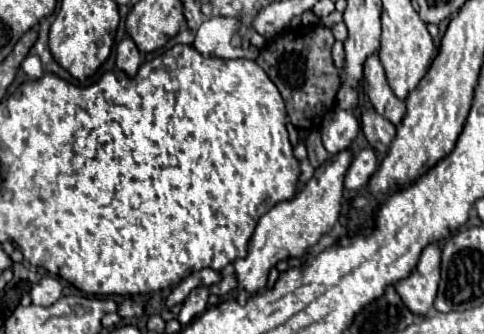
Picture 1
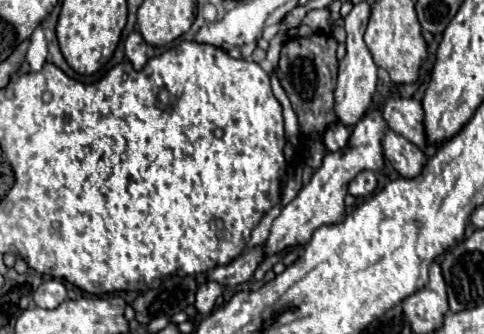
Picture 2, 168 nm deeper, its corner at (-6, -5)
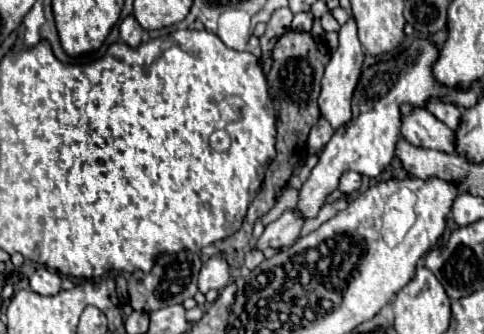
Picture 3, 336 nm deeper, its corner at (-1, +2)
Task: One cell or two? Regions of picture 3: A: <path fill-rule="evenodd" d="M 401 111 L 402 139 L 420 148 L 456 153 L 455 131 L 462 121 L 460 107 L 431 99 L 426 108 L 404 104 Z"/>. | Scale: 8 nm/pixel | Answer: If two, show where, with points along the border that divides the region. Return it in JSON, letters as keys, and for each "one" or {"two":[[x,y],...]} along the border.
{"A":{"two":[[425,108],[440,119],[454,131]]}}

